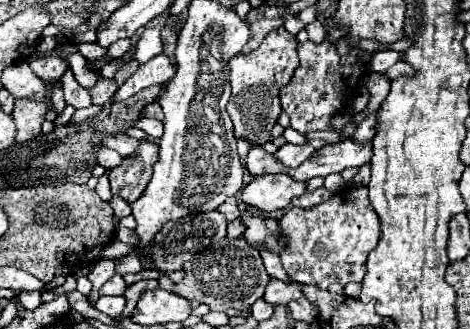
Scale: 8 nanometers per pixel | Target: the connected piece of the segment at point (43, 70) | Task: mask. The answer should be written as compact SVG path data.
M44 56L44 58L32 60L30 66L32 66L32 70L38 72L40 78L44 78L46 82L60 80L60 76L68 70L68 64L58 56Z

